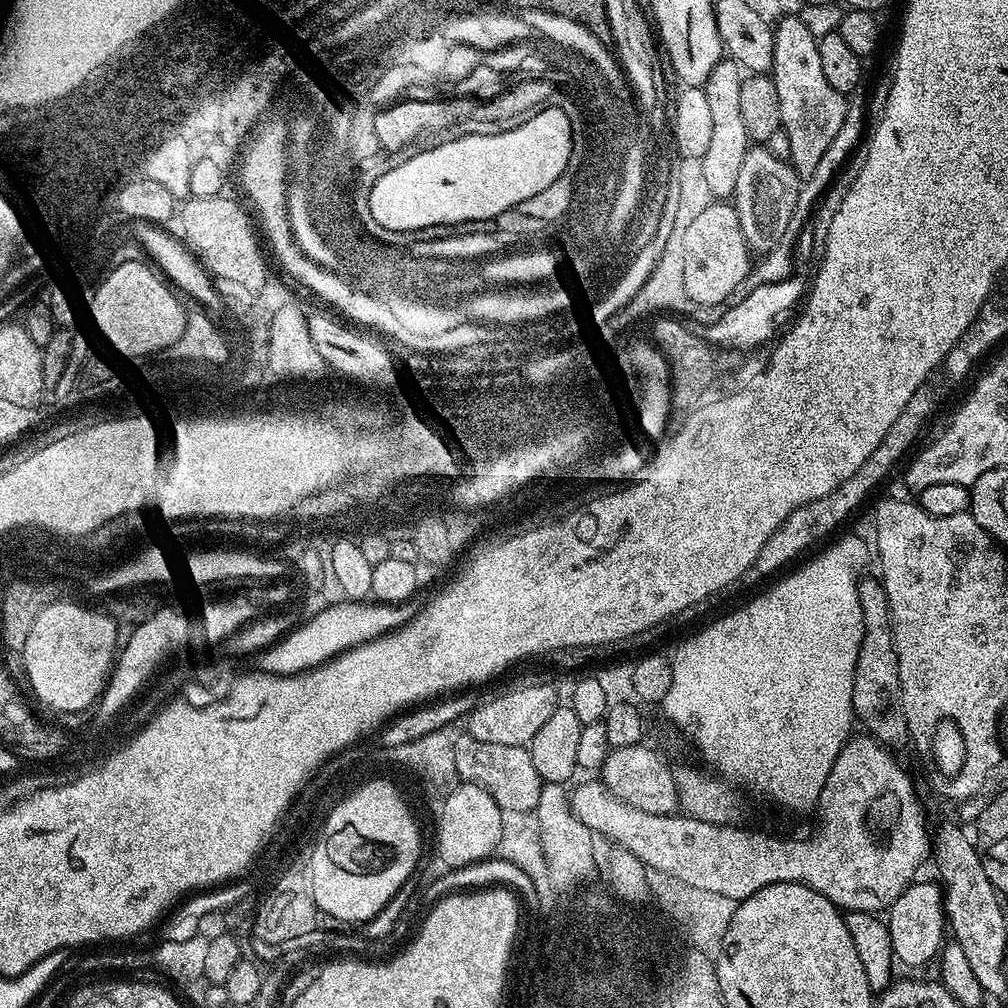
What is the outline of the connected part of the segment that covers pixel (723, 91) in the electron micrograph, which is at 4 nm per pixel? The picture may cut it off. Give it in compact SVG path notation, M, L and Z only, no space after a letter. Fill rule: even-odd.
M724 58L714 66L710 78L702 86L706 94L706 103L710 106L710 123L714 134L710 134L710 144L706 146L706 154L699 159L699 179L703 187L705 189L708 187L716 198L731 197L734 182L738 182L738 170L742 166L742 158L750 147L739 105L741 81L740 65L731 58Z

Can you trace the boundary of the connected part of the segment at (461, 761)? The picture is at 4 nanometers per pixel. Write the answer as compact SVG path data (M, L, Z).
M460 734L453 746L452 766L463 783L485 788L490 798L498 802L501 812L535 813L542 781L538 770L534 770L534 758L530 758L527 747L498 746L494 742L478 742L478 738Z

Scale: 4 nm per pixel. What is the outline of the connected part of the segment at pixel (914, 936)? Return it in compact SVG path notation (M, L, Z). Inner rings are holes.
M913 881L886 914L893 957L906 966L922 966L939 955L946 936L943 889L939 883Z

